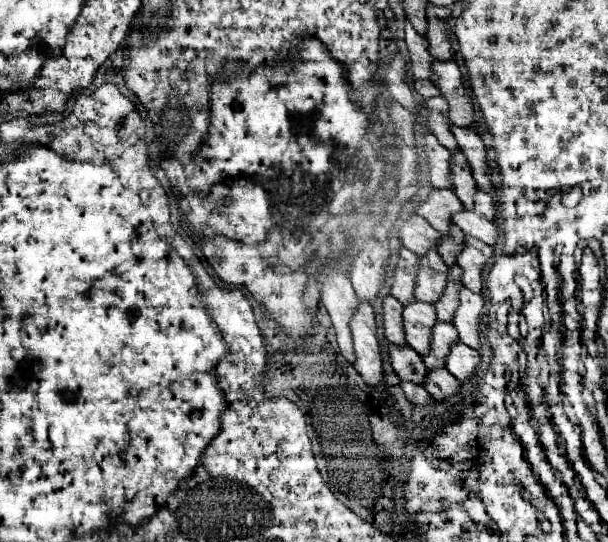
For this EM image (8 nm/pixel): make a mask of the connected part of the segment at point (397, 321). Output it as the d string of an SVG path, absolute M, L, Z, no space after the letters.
M388 295L384 299L384 335L396 347L406 345L404 329L402 329L404 327L402 309L404 309L404 305L398 299L394 299L392 295Z

